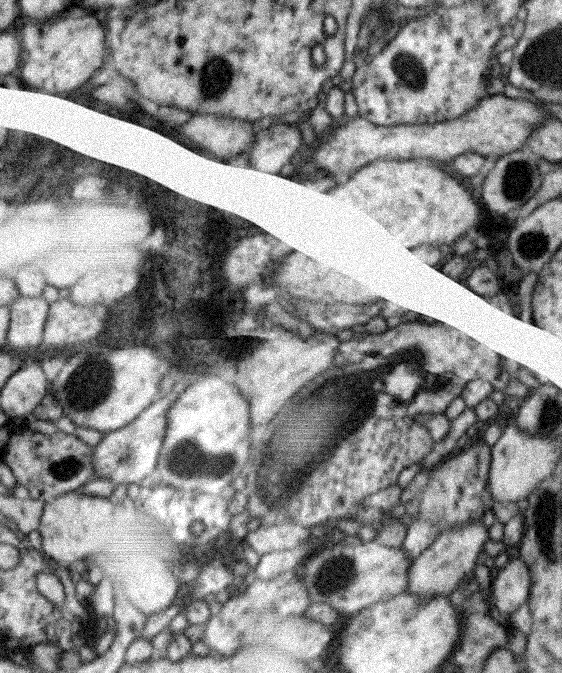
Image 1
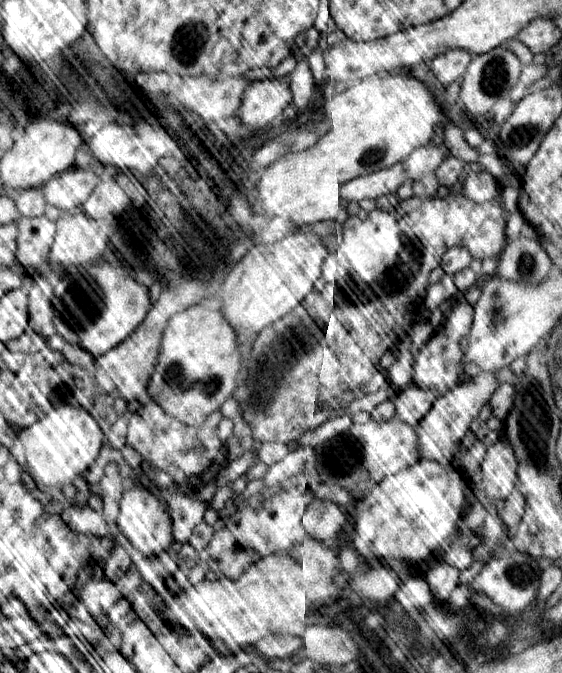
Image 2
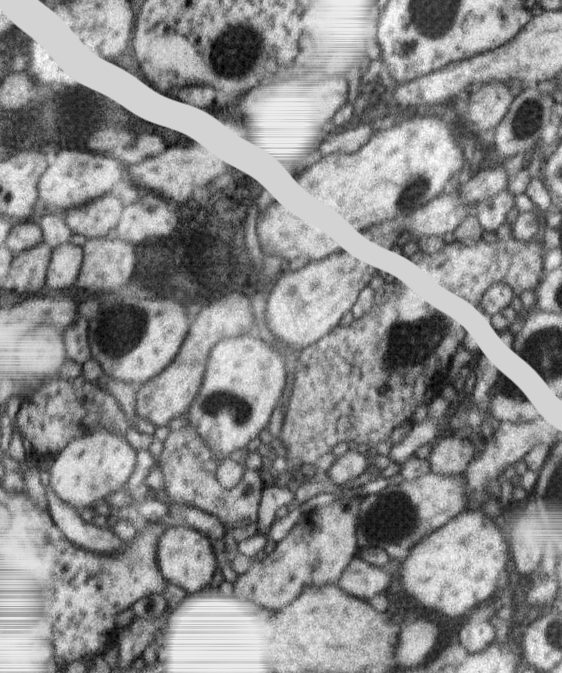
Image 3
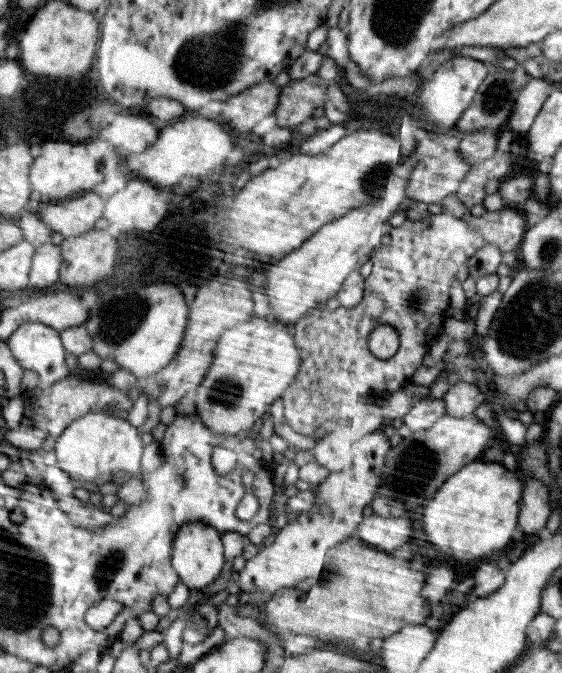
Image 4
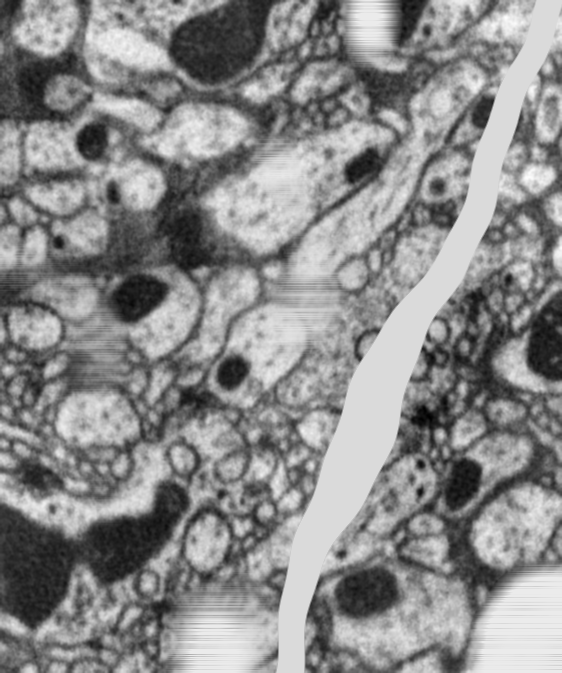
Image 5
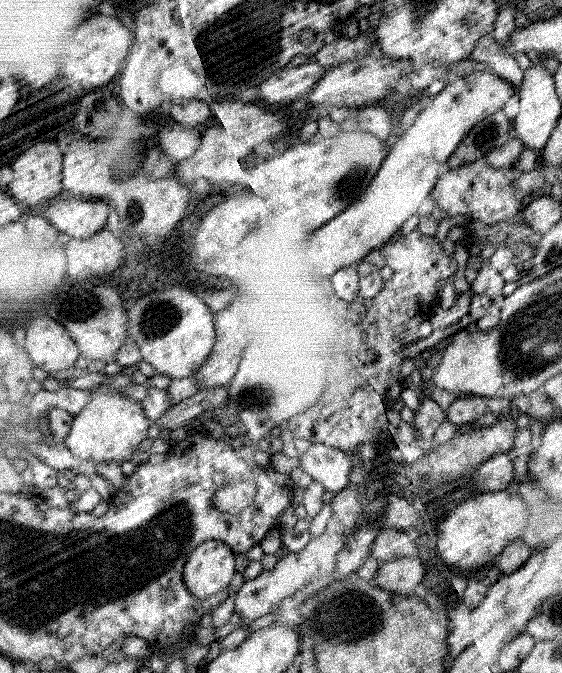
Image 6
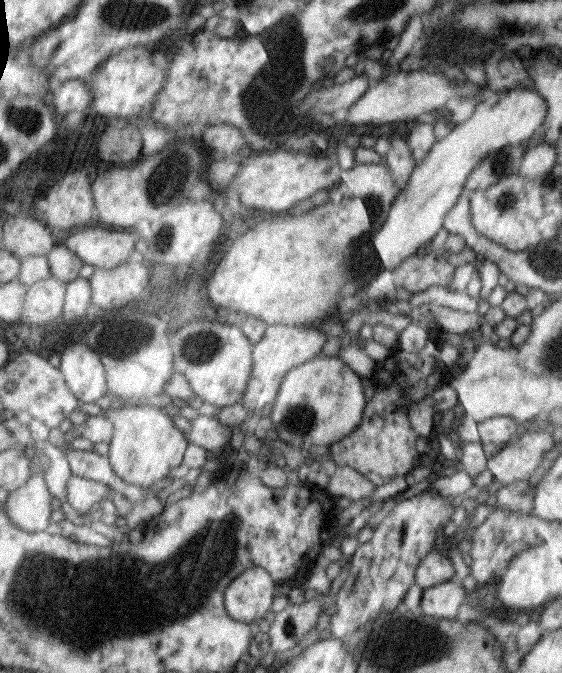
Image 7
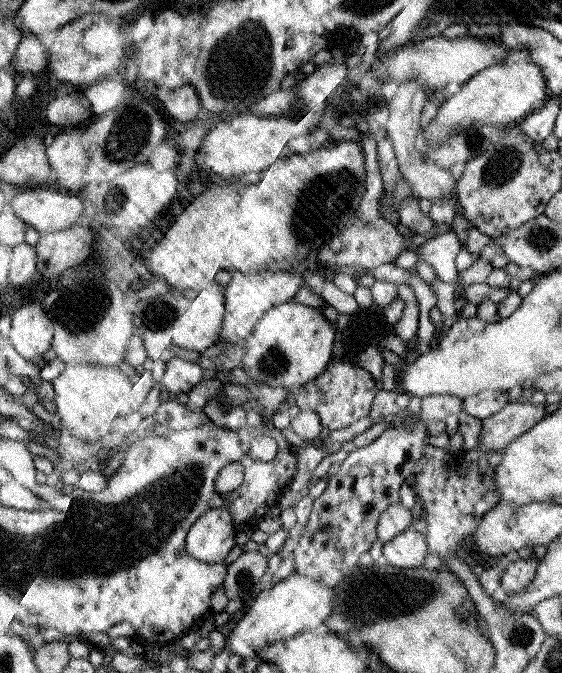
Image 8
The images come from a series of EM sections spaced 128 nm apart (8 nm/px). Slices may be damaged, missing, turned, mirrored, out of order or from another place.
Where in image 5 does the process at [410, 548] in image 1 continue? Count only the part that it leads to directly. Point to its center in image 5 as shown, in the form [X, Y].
[501, 412]

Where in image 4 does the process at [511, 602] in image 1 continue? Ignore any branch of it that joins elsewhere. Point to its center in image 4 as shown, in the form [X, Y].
[536, 509]

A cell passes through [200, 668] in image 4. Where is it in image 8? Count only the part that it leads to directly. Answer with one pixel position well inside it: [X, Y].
[296, 606]

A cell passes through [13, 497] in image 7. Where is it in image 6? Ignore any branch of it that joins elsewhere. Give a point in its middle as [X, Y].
[0, 471]

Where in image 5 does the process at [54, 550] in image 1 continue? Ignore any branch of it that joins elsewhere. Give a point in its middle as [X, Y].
[100, 415]

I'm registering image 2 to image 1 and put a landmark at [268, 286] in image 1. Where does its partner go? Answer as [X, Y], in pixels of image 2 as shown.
[274, 203]

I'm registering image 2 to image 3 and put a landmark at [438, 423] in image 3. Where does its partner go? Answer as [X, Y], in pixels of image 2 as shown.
[407, 362]

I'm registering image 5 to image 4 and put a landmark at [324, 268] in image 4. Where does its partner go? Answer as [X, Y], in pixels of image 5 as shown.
[334, 254]

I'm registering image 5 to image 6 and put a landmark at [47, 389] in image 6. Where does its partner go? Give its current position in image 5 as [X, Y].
[29, 367]

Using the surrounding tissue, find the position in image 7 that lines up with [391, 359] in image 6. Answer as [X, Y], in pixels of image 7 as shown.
[439, 409]

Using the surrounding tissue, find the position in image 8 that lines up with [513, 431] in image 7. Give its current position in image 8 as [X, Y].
[495, 408]

